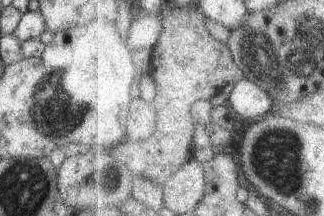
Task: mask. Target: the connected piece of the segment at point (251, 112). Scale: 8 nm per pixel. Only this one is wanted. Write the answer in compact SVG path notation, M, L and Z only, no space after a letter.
M248 78L235 84L228 102L245 119L263 119L276 103L273 95Z

